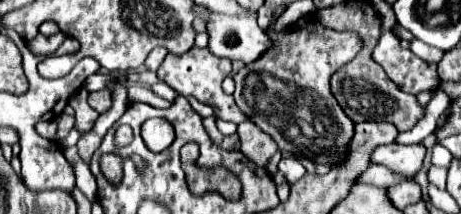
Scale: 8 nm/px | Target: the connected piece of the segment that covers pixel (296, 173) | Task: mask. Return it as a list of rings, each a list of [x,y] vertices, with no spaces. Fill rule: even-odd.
[[[294,156],[282,158],[278,164],[278,169],[285,175],[290,184],[300,180],[306,173],[306,169],[301,161]]]

